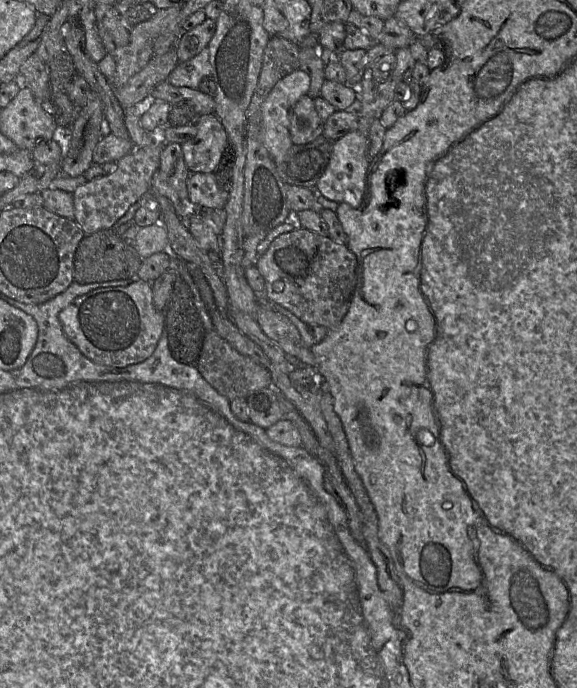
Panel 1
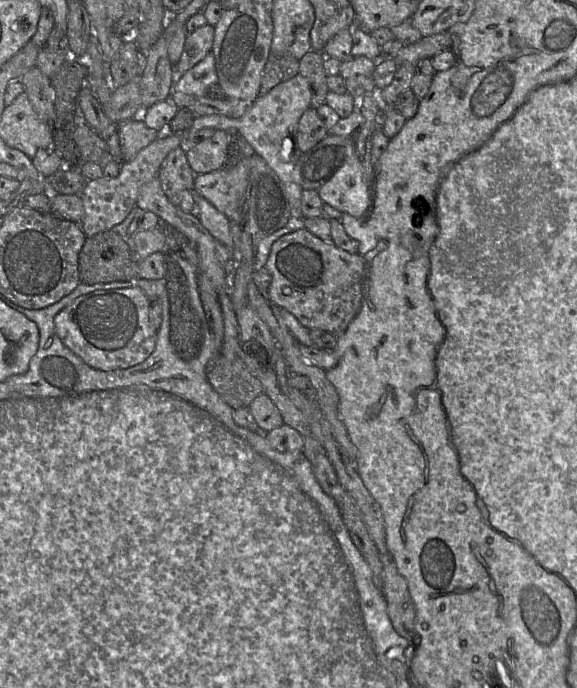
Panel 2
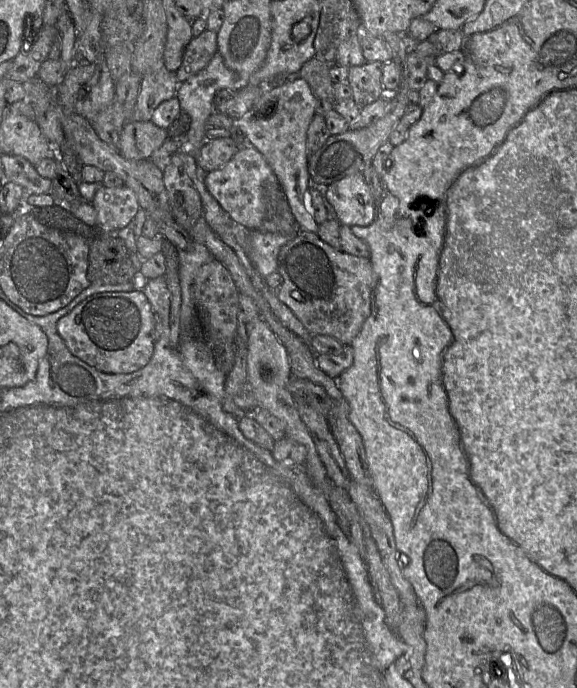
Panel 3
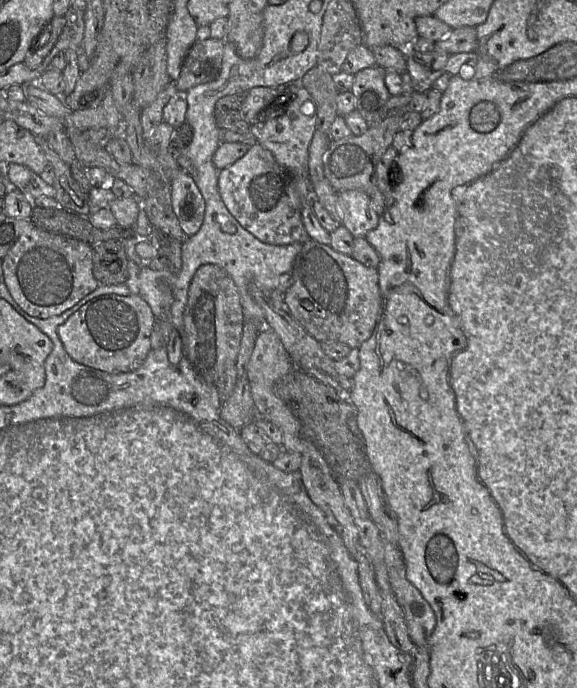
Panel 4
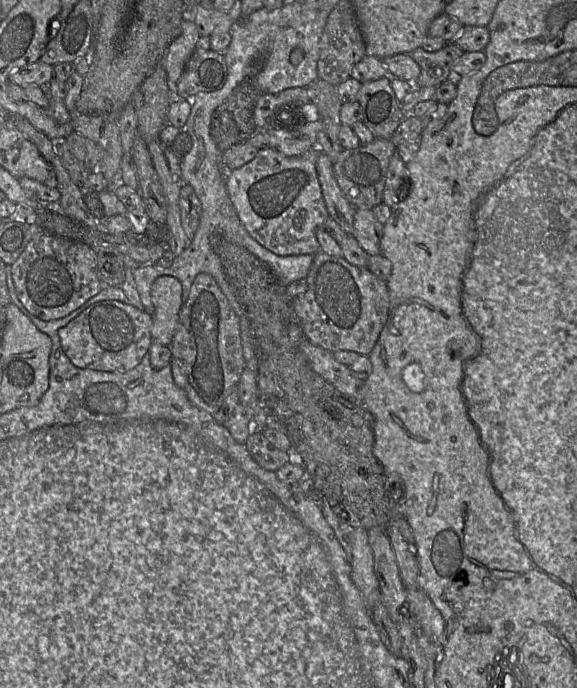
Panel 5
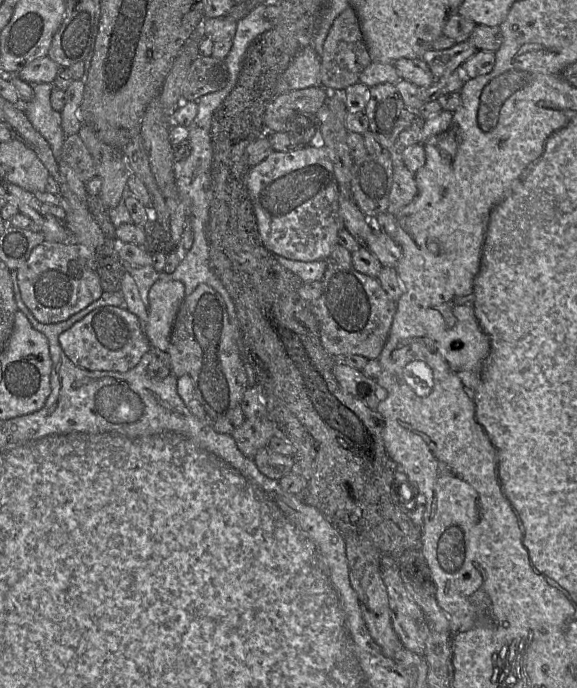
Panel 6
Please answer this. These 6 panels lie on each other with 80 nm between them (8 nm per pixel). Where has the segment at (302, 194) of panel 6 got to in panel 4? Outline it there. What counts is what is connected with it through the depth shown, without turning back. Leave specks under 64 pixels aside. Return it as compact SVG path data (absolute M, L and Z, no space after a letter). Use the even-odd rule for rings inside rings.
M261 145L250 146L242 158L219 172L218 189L232 216L261 242L302 244L310 238L302 222L301 199L293 174Z

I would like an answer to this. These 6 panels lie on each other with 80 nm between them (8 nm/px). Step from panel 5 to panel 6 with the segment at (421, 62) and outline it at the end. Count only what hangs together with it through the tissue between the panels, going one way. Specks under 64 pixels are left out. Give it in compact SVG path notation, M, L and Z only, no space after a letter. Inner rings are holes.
M469 41L456 43L445 50L429 50L422 56L436 80L451 74L479 50Z

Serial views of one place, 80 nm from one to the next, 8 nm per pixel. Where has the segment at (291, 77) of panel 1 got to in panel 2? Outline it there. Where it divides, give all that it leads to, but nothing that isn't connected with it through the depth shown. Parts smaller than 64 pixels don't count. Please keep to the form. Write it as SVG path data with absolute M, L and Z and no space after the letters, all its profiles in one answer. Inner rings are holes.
M299 73L293 78L273 87L263 96L258 96L247 111L239 118L222 115L196 117L192 128L214 129L238 134L252 151L265 160L282 182L290 208L290 216L303 220L301 197L303 188L294 181L296 162L301 155L295 132L302 114L311 106L311 93L308 81Z

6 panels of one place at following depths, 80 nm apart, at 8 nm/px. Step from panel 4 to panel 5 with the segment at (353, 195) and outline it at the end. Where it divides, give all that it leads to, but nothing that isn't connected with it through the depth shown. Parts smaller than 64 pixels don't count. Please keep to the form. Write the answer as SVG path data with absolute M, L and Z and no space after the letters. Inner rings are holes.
M356 209L353 223L353 237L370 255L381 254L380 241L383 235L383 224L374 216L372 210Z

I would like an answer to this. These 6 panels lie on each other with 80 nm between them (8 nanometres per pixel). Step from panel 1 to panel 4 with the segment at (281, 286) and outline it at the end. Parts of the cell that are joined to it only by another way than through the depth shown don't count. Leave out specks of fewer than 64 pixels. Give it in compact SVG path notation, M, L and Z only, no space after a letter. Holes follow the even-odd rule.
M309 238L302 243L290 272L292 285L283 294L288 312L318 342L334 341L352 349L359 347L371 336L381 308L379 276L376 268L365 266L352 256L335 251Z

